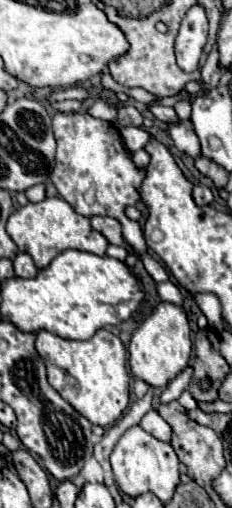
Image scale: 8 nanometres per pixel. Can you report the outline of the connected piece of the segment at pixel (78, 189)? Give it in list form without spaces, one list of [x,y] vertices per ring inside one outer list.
[[[55,113],[53,133],[57,139],[57,157],[51,173],[51,181],[59,195],[81,215],[109,215],[115,217],[123,227],[123,237],[141,255],[147,273],[163,283],[169,279],[167,271],[147,255],[147,243],[141,233],[141,225],[125,217],[127,205],[139,203],[139,187],[145,177],[143,169],[137,169],[121,143],[117,129],[103,119],[95,119],[89,113]]]

